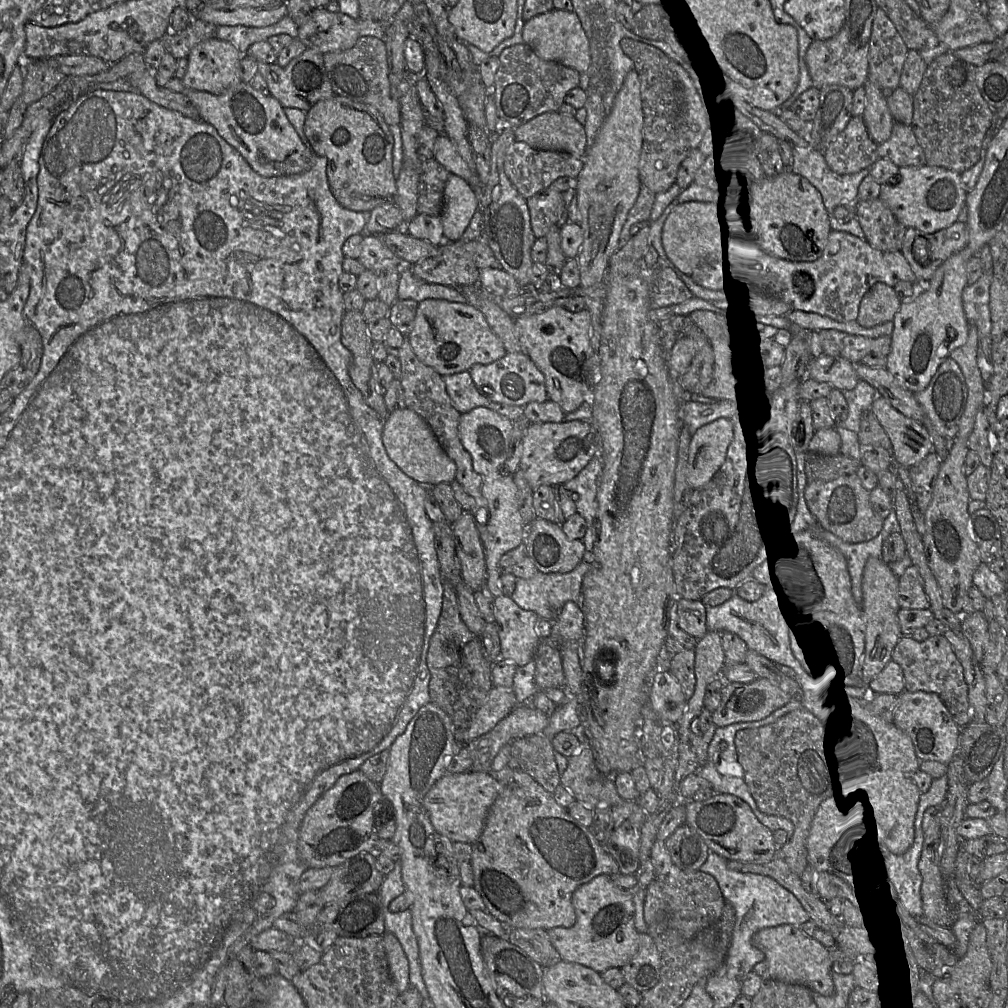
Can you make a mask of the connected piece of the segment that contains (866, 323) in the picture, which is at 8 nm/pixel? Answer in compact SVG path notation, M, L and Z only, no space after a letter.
M876 283L863 296L856 321L862 327L872 328L892 321L900 306L893 287Z

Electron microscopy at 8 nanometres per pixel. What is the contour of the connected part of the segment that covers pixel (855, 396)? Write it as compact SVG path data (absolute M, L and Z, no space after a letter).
M861 379L855 388L842 392L848 405L848 414L845 420L836 422L836 425L858 433L863 414L871 410L878 392L873 386Z

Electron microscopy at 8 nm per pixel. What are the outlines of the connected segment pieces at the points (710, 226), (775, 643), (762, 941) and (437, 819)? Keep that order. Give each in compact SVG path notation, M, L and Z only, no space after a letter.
M686 202L678 204L667 217L662 229L662 245L673 265L690 276L724 247L732 229L727 213L720 206L709 202Z
M764 587L762 597L754 602L746 601L735 593L721 605L706 608L708 631L732 632L745 641L748 649L765 656L774 664L792 668L794 675L799 675L799 671L802 671L805 676L812 678L794 655L782 603L773 588Z
M783 924L763 928L752 936L751 943L765 954L768 962L768 979L800 984L823 996L834 993L833 962L830 959L829 949L803 932L800 926Z
M446 773L426 793L423 806L438 833L452 842L473 844L483 830L488 811L497 795L498 782L492 773Z

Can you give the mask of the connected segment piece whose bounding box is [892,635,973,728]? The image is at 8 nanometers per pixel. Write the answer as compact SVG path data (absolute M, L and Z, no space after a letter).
M902 635L893 650L892 660L902 668L906 691L937 694L961 728L973 721L963 667L944 636L929 636L919 642L910 635Z

